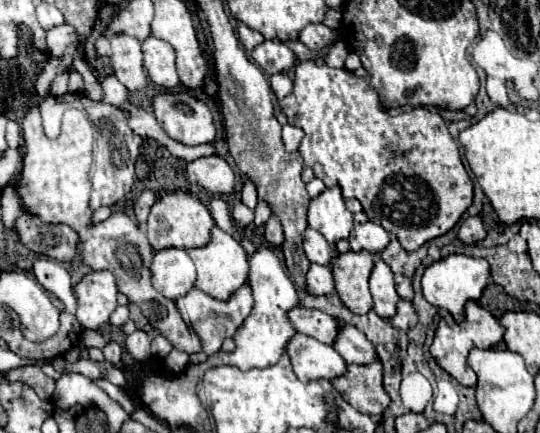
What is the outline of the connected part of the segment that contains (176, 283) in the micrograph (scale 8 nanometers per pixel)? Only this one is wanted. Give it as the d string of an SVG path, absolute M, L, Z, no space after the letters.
M162 249L152 259L152 285L164 297L184 297L196 281L196 267L184 249Z

